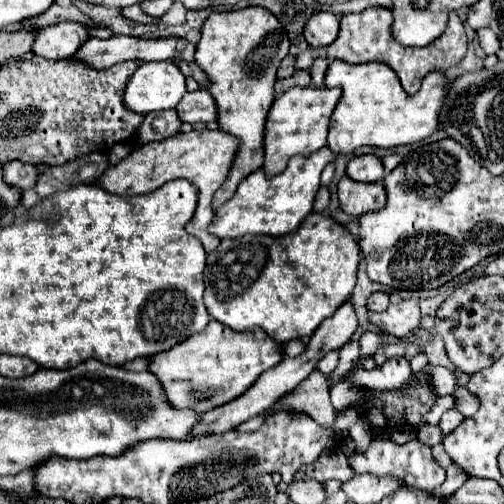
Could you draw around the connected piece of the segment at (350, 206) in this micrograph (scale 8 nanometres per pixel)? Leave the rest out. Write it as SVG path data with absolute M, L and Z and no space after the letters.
M342 176L338 182L338 202L340 208L350 216L360 216L364 212L380 210L386 204L386 190L380 184L360 184Z

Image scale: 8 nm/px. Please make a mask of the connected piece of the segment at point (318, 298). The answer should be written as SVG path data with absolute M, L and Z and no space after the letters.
M312 212L304 218L300 228L288 236L246 234L232 240L222 240L216 250L206 256L204 268L204 304L210 316L232 330L246 330L260 326L272 340L288 342L306 336L306 330L316 330L322 320L330 318L352 294L356 286L356 272L360 262L360 248L354 236L326 214Z

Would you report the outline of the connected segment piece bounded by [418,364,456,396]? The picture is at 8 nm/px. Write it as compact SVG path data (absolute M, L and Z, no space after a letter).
M426 364L418 374L428 376L432 380L432 388L436 392L436 396L446 396L452 394L452 390L456 388L456 376L442 368L442 366L434 366L434 364Z

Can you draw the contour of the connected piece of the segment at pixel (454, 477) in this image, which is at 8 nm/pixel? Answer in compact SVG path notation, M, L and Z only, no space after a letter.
M452 466L452 468L448 468L448 478L446 478L446 482L442 484L442 486L436 486L436 488L432 488L432 490L426 490L426 494L434 494L434 496L448 496L450 492L454 492L456 488L460 488L464 482L468 480L468 474L462 470L462 468L456 468L456 466Z

